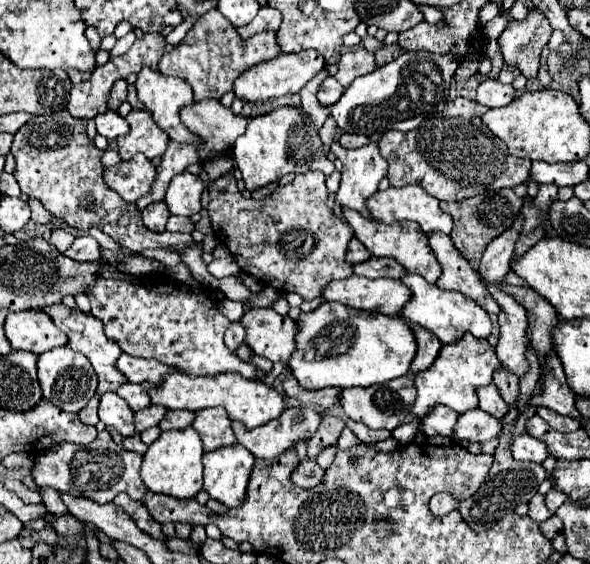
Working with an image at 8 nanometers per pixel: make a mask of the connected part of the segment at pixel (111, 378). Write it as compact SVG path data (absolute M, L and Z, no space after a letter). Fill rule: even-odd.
M57 304L57 306L45 306L43 310L51 316L51 320L55 322L55 326L67 334L67 338L69 338L69 344L67 344L67 346L69 346L71 350L77 350L77 352L85 354L85 356L89 358L93 370L97 372L97 378L99 378L97 392L95 392L95 396L91 398L91 402L79 412L79 418L81 418L83 424L93 424L93 426L95 426L95 424L99 422L99 418L97 418L97 406L99 406L101 396L103 396L105 392L117 390L117 386L121 386L121 382L127 380L125 374L119 374L119 372L117 372L117 366L115 366L117 358L121 356L121 348L119 348L111 338L105 336L99 318L95 318L95 316L85 316L83 312L79 312L79 308L69 310L69 308L65 308L63 304Z

